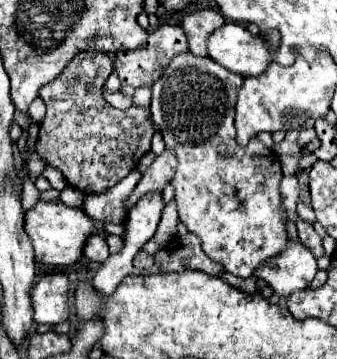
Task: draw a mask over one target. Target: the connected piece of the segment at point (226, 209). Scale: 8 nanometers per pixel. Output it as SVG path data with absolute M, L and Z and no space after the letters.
M190 52L178 54L172 58L160 80L152 86L150 108L152 120L162 132L166 148L174 150L178 156L178 168L172 178L172 186L176 188L180 222L184 222L186 228L202 240L202 250L214 262L224 264L226 272L248 278L260 264L284 250L288 232L280 216L282 198L278 186L282 180L282 170L278 156L272 154L272 148L266 148L258 138L252 138L246 148L236 144L234 106L242 84L244 76L226 70L208 56L200 58Z

